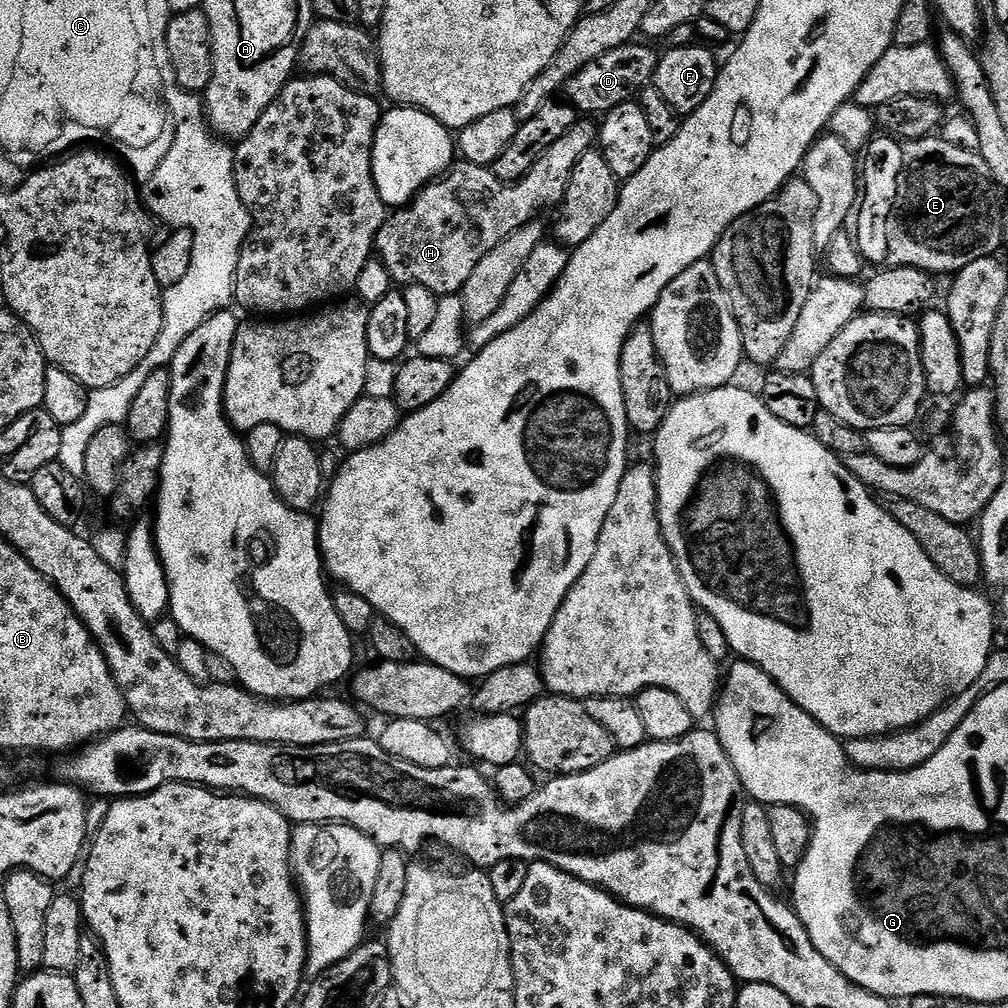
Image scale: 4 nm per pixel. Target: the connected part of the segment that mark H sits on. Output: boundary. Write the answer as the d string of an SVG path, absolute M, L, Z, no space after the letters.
M580 118L574 126L564 128L561 136L541 156L537 155L533 159L520 181L517 179L515 182L505 183L491 167L456 162L443 176L421 188L411 204L393 211L385 220L382 230L378 230L374 249L393 281L400 286L421 284L441 298L463 293L466 278L470 278L474 266L478 266L478 262L482 262L482 258L486 258L486 254L490 254L490 250L494 250L498 242L510 238L510 234L537 219L543 208L548 208L551 204L552 207L559 205L564 199L570 174L574 174L574 166L578 166L582 154L593 151L598 144L597 125L592 125L588 120L591 119Z

